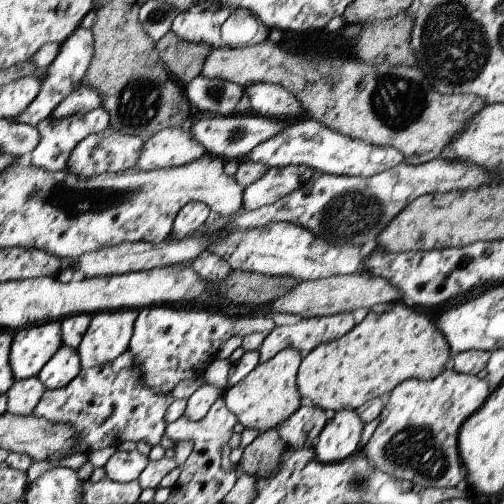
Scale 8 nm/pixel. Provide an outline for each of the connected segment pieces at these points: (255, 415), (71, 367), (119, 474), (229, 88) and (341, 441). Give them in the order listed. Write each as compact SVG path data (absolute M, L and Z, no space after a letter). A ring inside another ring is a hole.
M285 348L272 360L258 363L250 374L222 394L226 406L244 428L256 429L260 433L272 430L286 422L300 408L304 400L297 387L297 372L302 359L298 350Z
M63 345L44 364L37 378L44 384L45 389L60 389L79 376L81 369L77 350Z
M117 449L102 468L107 479L127 483L138 479L142 470L148 466L148 462L148 456L140 454L137 449L130 452Z
M202 74L183 87L186 98L195 106L197 114L210 112L218 116L234 114L234 108L245 92L239 84L209 79Z
M339 410L325 423L318 435L315 447L316 460L322 464L342 462L359 451L364 422L355 410Z

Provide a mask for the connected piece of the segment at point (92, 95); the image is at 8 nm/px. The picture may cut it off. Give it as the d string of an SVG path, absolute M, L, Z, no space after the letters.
M80 84L61 104L52 112L50 117L60 119L73 115L84 115L97 110L102 105L102 98L93 87Z

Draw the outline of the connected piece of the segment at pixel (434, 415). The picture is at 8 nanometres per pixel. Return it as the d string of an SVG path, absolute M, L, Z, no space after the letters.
M444 369L434 380L405 380L392 390L380 421L364 447L364 456L394 478L406 479L424 488L450 488L465 483L467 470L458 450L462 424L490 394L486 379Z

